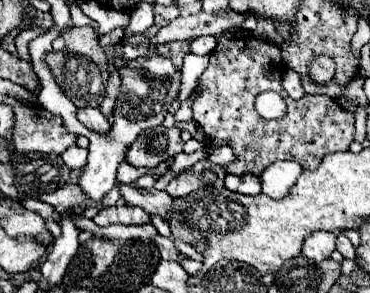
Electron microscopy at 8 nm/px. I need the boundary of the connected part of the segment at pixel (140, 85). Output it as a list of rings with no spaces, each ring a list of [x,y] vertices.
[[[120,44],[114,48],[114,68],[120,72],[120,94],[116,98],[114,106],[114,124],[110,132],[104,136],[94,134],[94,132],[80,132],[90,140],[88,146],[88,164],[84,166],[84,172],[80,176],[80,188],[92,198],[100,200],[108,194],[108,190],[116,184],[116,170],[126,158],[128,148],[136,140],[140,132],[146,128],[158,126],[164,116],[168,114],[170,104],[178,98],[180,92],[180,70],[174,68],[172,60],[168,56],[142,56],[140,60],[124,60],[120,52]]]

